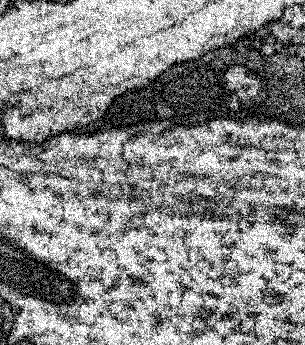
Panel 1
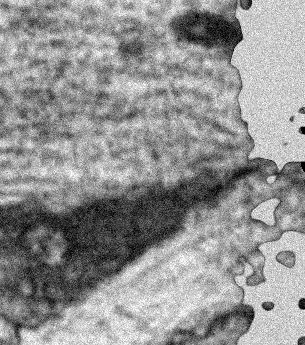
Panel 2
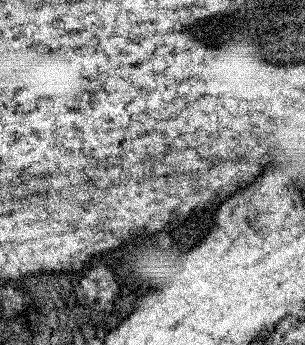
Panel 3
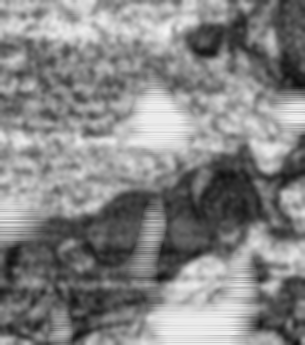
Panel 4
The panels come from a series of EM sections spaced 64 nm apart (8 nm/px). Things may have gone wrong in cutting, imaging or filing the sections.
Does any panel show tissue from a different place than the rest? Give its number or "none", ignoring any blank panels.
none

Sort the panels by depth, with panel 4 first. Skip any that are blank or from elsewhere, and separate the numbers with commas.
4, 2, 1, 3

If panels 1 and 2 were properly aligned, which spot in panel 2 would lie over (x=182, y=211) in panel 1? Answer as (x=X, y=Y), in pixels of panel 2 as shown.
(x=93, y=122)

